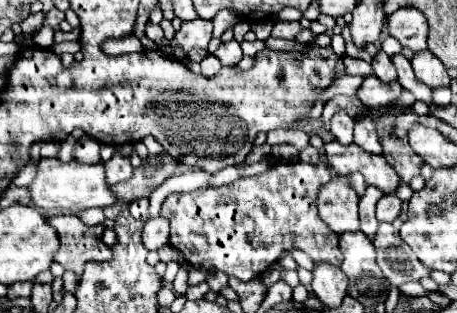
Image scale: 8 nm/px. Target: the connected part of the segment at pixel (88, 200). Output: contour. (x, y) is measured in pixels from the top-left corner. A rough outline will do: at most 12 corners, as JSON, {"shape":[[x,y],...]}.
{"shape":[[37,162],[27,186],[39,208],[115,204],[103,164]]}

